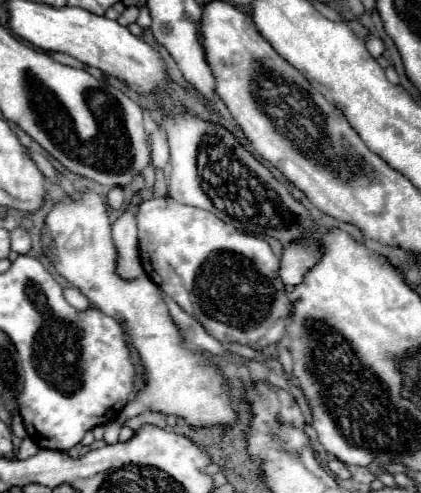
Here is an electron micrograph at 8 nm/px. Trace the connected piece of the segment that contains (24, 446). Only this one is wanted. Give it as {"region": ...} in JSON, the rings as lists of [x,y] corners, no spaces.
{"region":[[[25,437],[25,439],[23,439],[23,443],[21,443],[21,447],[19,447],[17,457],[19,457],[19,459],[27,459],[27,457],[35,455],[37,451],[39,451],[39,447],[37,447],[29,437]]]}

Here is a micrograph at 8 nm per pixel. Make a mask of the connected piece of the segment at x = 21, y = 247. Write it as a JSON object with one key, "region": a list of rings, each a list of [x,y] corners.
{"region":[[[17,227],[11,231],[11,251],[19,255],[27,255],[31,251],[31,237],[25,229]]]}

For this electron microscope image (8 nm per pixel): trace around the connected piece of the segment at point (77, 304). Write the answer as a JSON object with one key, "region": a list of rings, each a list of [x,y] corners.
{"region":[[[69,287],[65,289],[65,299],[77,309],[77,311],[85,311],[91,307],[91,301],[77,289],[77,287]]]}

